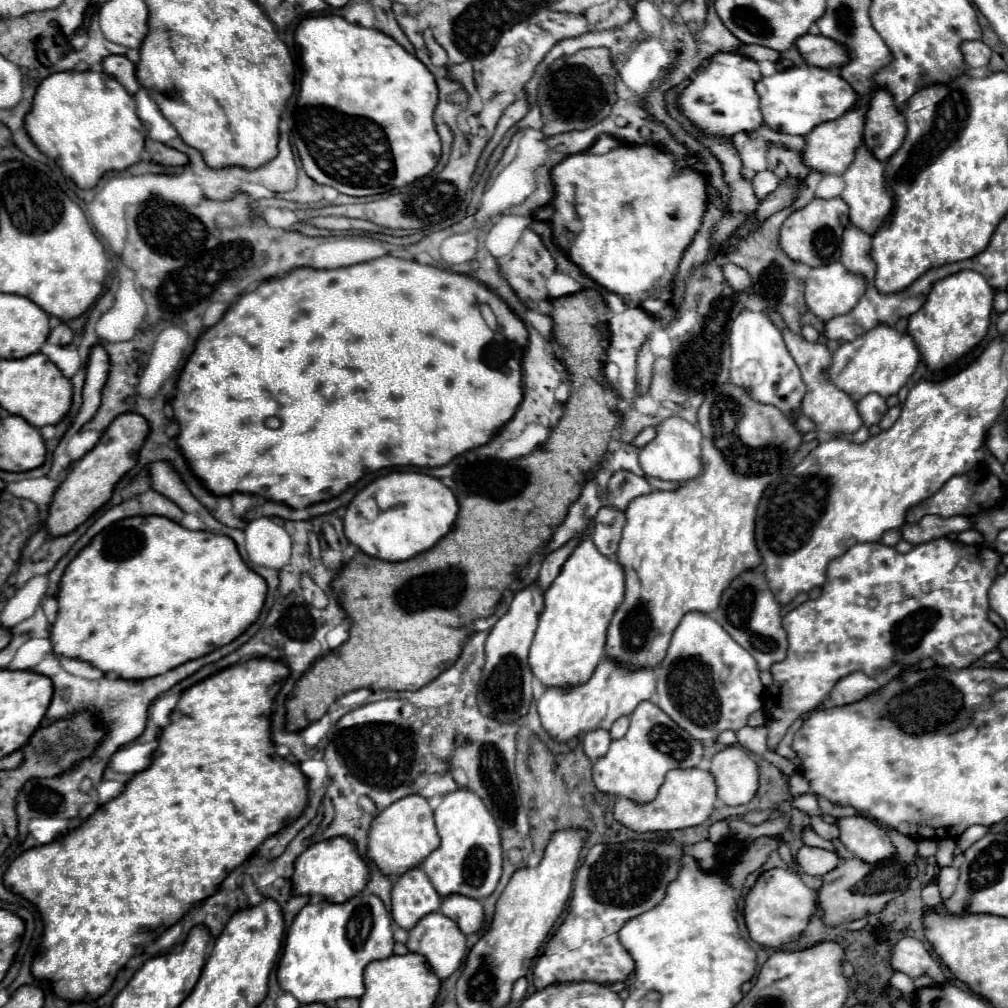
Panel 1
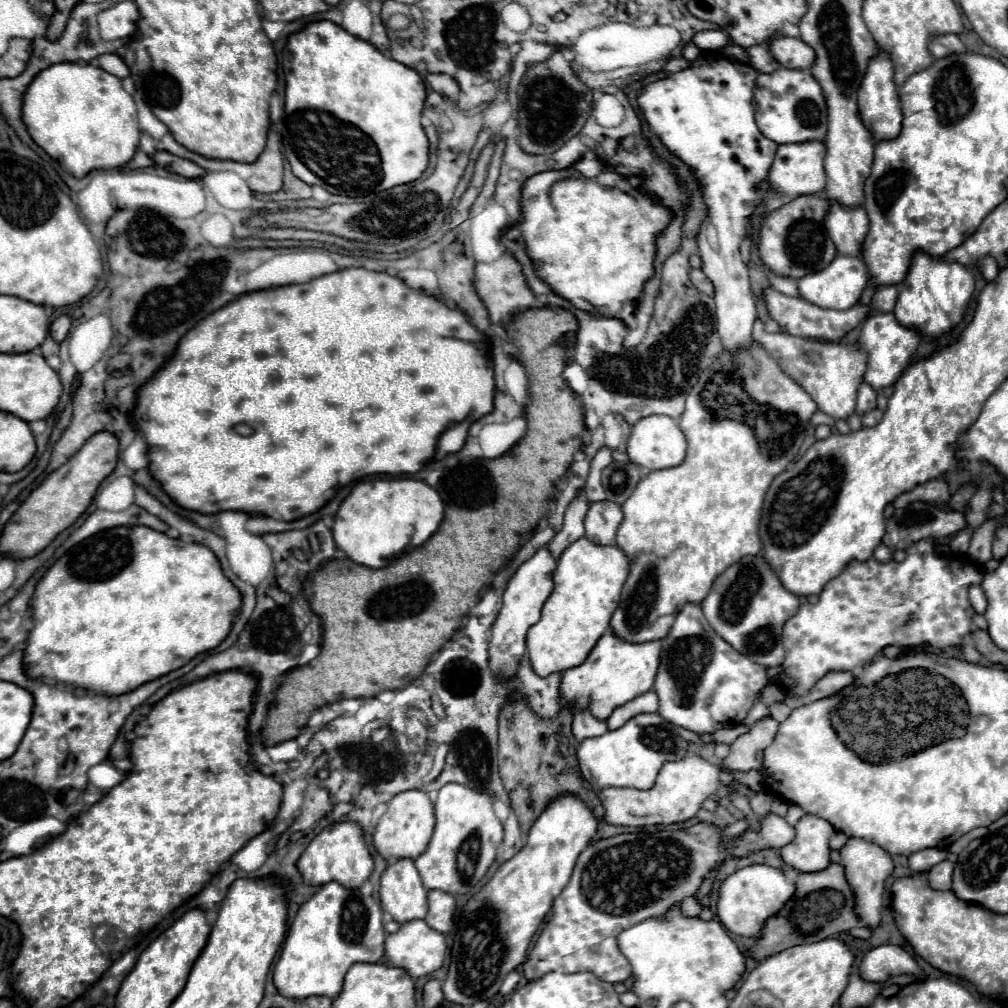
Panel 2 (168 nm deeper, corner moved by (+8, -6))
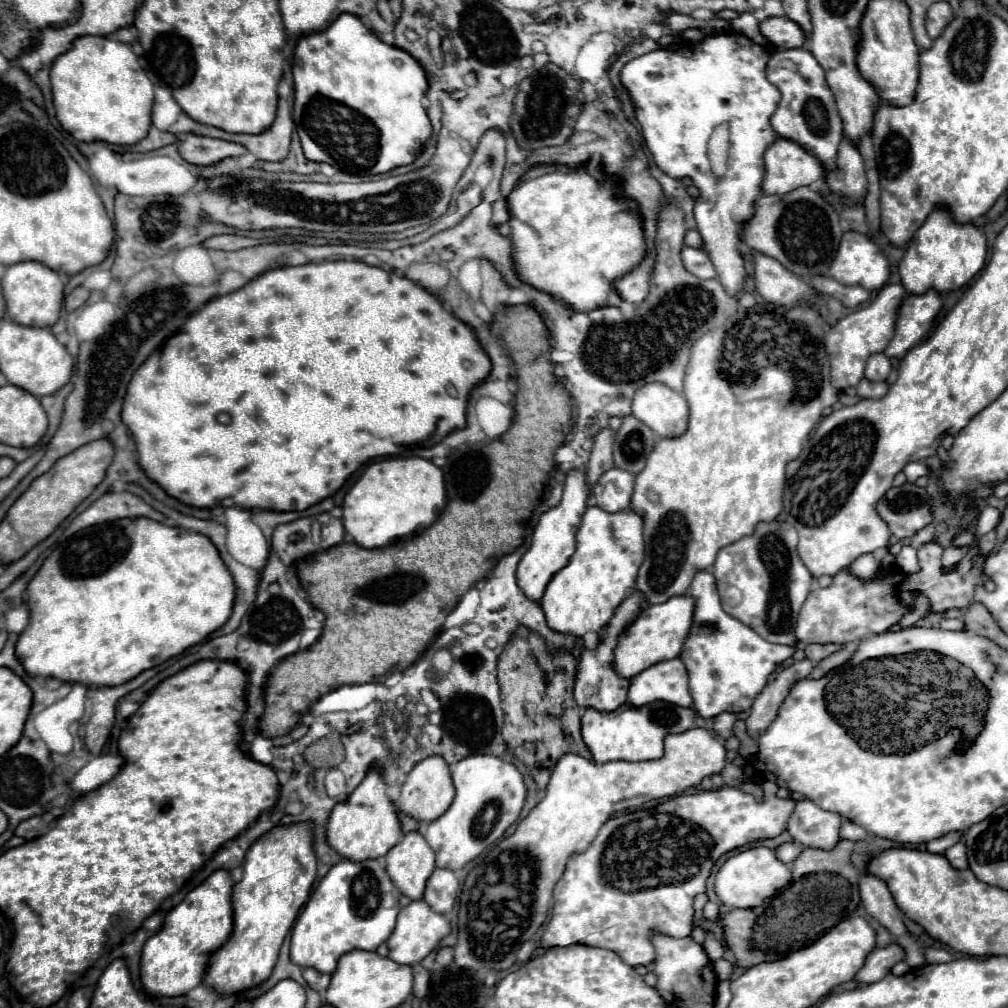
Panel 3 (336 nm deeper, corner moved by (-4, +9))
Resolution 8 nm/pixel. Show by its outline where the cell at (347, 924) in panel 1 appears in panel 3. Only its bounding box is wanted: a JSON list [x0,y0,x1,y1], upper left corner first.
[290,859,400,973]

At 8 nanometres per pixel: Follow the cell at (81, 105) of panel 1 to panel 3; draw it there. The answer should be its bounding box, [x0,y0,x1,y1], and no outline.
[50,35,154,145]

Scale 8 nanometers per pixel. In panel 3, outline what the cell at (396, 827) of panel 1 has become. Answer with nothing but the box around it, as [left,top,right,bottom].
[396,755,454,823]

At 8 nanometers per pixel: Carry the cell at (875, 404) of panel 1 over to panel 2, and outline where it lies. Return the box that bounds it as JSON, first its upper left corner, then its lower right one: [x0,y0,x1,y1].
[856,384,876,416]

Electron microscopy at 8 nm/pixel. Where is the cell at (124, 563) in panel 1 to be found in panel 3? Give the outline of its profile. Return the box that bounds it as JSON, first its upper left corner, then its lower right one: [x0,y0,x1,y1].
[16,517,232,687]

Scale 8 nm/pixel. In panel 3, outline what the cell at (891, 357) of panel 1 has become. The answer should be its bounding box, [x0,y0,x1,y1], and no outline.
[884,289,942,359]

